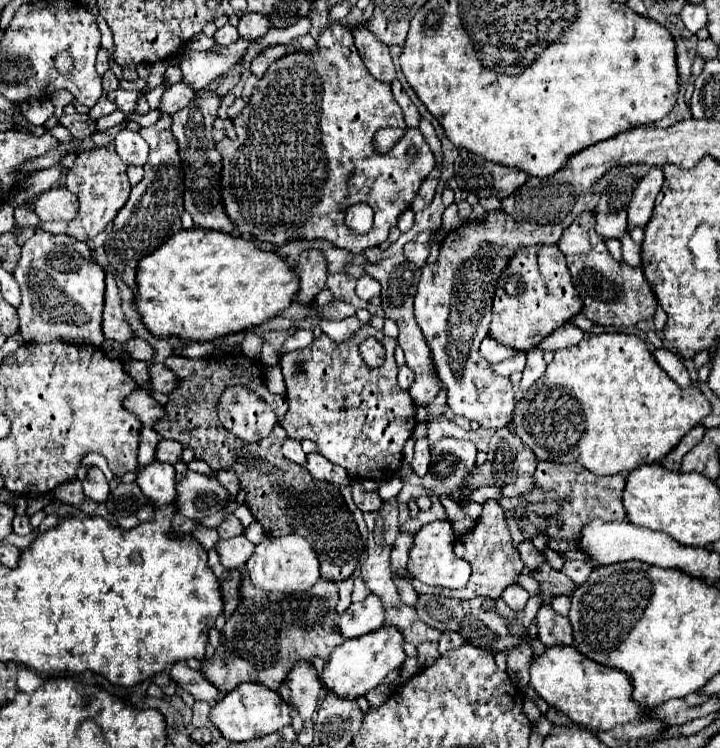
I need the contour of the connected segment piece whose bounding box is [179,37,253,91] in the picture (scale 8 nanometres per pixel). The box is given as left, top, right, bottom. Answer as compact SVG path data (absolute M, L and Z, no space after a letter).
M241 37L229 49L213 47L209 53L187 51L179 63L185 83L193 85L197 91L205 89L211 81L215 81L217 77L227 73L231 67L235 67L251 45L253 45L251 39Z

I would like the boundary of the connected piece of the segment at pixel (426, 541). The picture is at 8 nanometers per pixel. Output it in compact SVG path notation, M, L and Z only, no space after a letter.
M439 519L433 523L423 525L417 533L415 533L415 545L409 551L409 573L415 579L421 579L427 585L441 585L441 587L449 587L449 589L461 589L467 585L469 575L471 575L471 567L467 561L459 559L453 555L453 527L447 519Z

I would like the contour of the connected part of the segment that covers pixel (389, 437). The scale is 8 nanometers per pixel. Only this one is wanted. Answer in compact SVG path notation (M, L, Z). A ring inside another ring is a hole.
M363 323L359 331L343 343L335 343L327 335L321 335L305 349L287 353L281 359L281 369L287 385L289 409L279 421L281 425L285 425L287 435L295 437L297 441L311 439L313 443L317 443L319 453L323 453L323 457L327 457L333 465L341 465L355 479L387 481L389 477L395 477L403 461L403 445L415 429L413 399L405 389L397 385L397 365L394 357L396 346L397 339L387 337L383 331L371 327L371 323ZM367 337L379 339L385 350L383 365L377 369L367 367L357 351L359 343Z

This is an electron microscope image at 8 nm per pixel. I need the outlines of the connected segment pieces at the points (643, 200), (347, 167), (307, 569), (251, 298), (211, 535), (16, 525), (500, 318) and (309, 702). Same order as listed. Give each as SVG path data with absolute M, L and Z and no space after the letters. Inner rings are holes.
M651 169L641 181L637 181L633 185L633 197L631 197L631 203L629 203L629 227L635 227L635 225L647 225L649 217L651 217L651 211L653 211L653 203L655 203L655 197L657 193L661 191L663 187L663 173L661 169Z
M335 23L333 27L325 29L319 39L317 39L317 49L313 51L297 51L297 53L291 53L287 57L283 57L281 61L273 63L265 77L259 79L259 83L255 85L253 89L253 95L251 95L251 101L247 103L247 107L243 109L241 117L237 117L237 121L233 121L235 125L235 131L237 131L237 139L231 141L231 139L223 139L221 143L217 143L217 149L221 151L223 155L223 195L225 195L225 209L229 213L229 217L233 217L233 223L235 227L239 229L241 235L245 237L251 237L251 239L259 239L259 241L267 241L267 243L285 243L285 241L291 241L291 239L327 239L331 241L333 245L337 247L343 247L343 249L349 249L353 253L363 253L367 247L375 247L379 243L383 243L387 239L387 233L389 229L397 223L397 217L411 205L421 181L429 175L429 171L435 167L435 155L433 151L429 149L425 137L421 135L421 131L417 127L407 127L405 121L403 121L403 113L397 105L397 101L393 99L391 95L391 85L389 83L383 83L383 81L377 81L373 75L367 73L359 53L357 53L357 47L353 43L353 33L351 29ZM383 127L399 127L405 131L405 135L395 143L395 147L387 153L379 153L373 145L373 137L379 129ZM415 145L419 155L415 161L409 161L405 157L405 151ZM353 203L367 203L373 213L375 213L375 223L371 227L371 231L367 235L359 235L359 233L353 233L347 225L345 225L345 207L353 205Z
M285 535L285 537L265 537L257 547L255 553L249 557L245 571L251 583L263 591L281 591L281 593L297 593L311 589L321 573L319 573L319 559L315 549L299 535Z
M191 227L191 229L179 229L165 245L161 245L161 249L157 249L157 253L151 253L149 257L145 257L145 261L141 261L141 269L137 271L137 295L135 297L137 297L137 311L141 313L145 327L153 335L157 335L157 337L173 335L173 337L181 337L185 341L213 341L213 339L227 337L227 335L239 333L243 329L261 325L261 323L277 317L281 311L285 311L293 303L297 293L299 293L299 277L297 277L297 271L287 263L285 257L271 253L271 251L263 251L255 243L245 241L239 235L221 233L221 231L203 231L201 227Z
M198 526L195 530L191 532L191 536L194 539L197 539L203 549L207 552L211 550L211 548L215 548L217 542L219 541L219 535L216 529L207 528L205 526Z
M17 515L17 517L13 519L13 531L15 531L17 535L29 535L29 533L33 531L33 527L31 527L31 523L29 523L29 517L27 517L27 515Z
M557 245L521 249L521 253L513 255L513 261L509 261L509 267L505 267L497 283L489 337L517 351L529 351L555 329L571 321L581 309L583 301L573 287L565 257Z
M295 665L295 669L289 673L289 679L285 683L291 691L291 705L297 709L301 719L303 721L311 719L317 709L319 691L321 691L313 665Z

